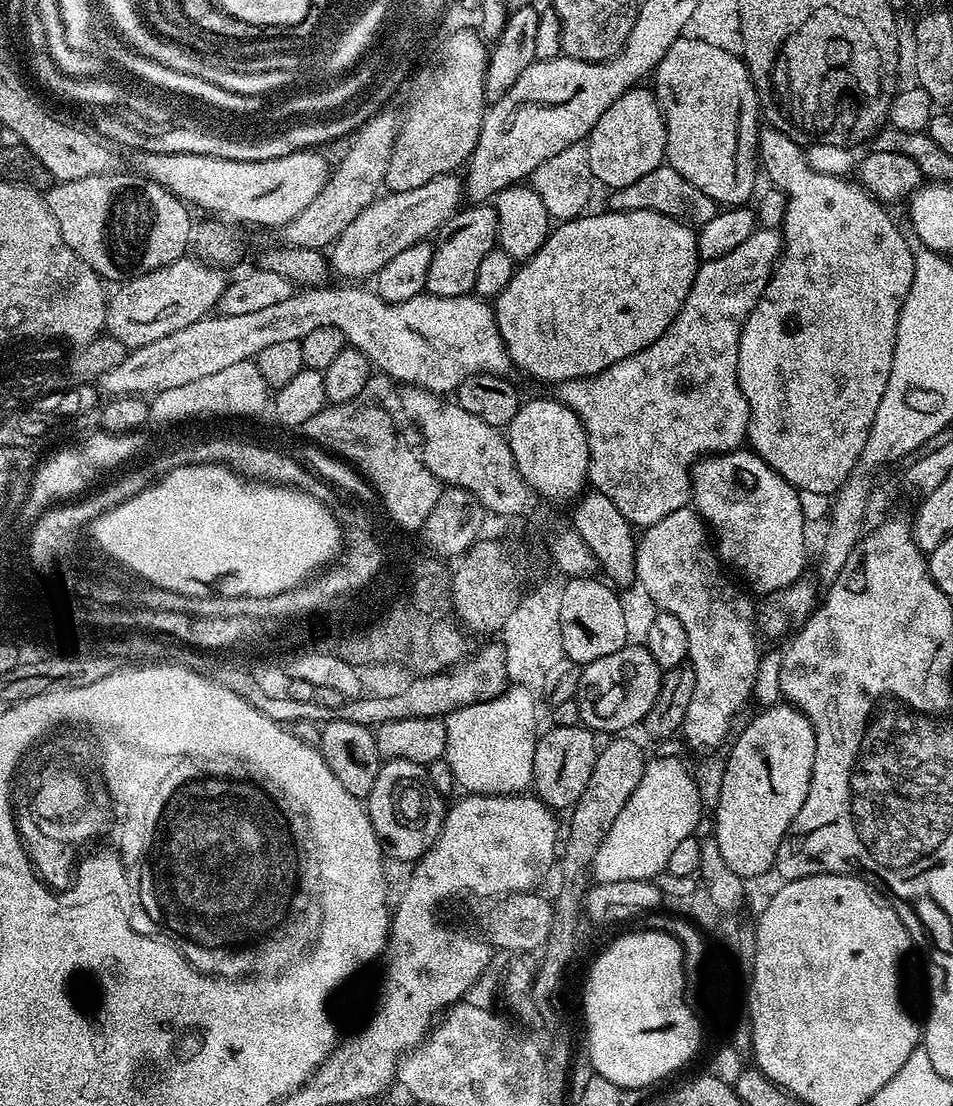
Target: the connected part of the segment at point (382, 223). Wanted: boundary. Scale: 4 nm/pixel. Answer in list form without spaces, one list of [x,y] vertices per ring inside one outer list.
[[[456,174],[434,178],[426,182],[426,186],[418,186],[418,190],[381,195],[367,204],[362,214],[358,214],[358,218],[354,218],[354,222],[350,222],[350,226],[346,226],[346,230],[342,230],[339,238],[330,245],[331,271],[345,276],[348,282],[363,281],[360,280],[363,276],[375,277],[376,272],[394,258],[394,254],[439,233],[445,222],[456,215],[462,204],[460,196],[462,200],[464,195],[461,177]]]

